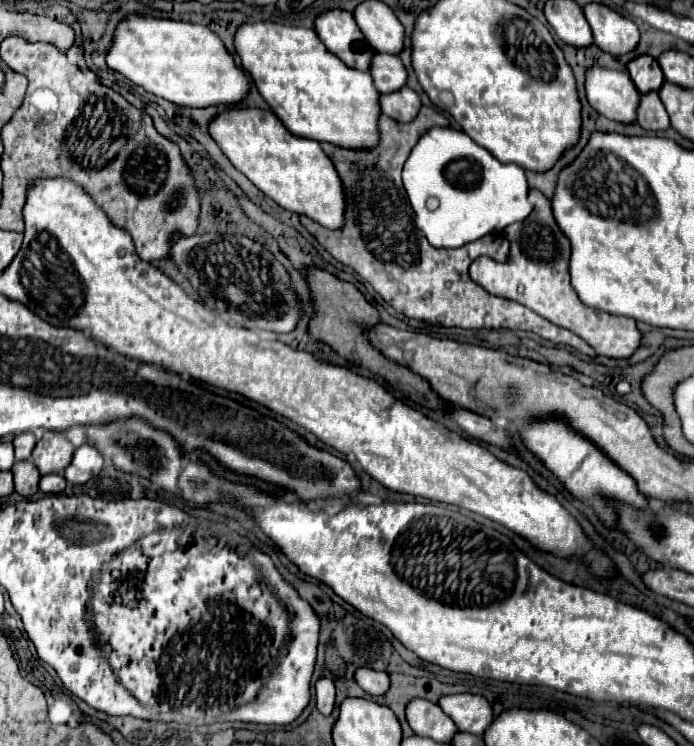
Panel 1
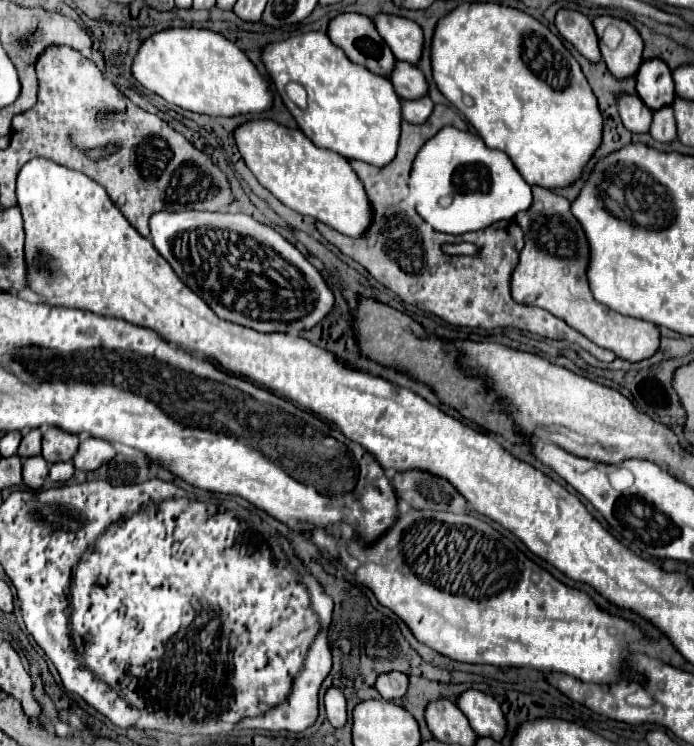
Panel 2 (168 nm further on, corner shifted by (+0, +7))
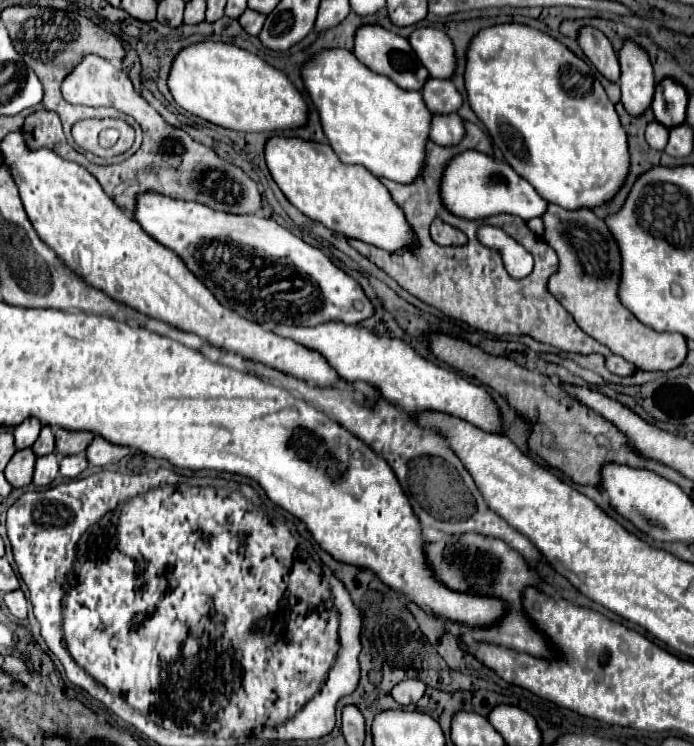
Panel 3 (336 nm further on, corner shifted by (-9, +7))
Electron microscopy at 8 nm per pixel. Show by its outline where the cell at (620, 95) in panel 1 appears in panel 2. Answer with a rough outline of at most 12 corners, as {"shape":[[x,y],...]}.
{"shape":[[628,92],[616,94],[622,124],[648,132],[652,110]]}

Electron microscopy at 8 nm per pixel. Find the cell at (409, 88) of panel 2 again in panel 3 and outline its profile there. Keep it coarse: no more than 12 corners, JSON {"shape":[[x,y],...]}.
{"shape":[[429,78],[423,100],[433,114],[451,114],[463,98],[449,80]]}

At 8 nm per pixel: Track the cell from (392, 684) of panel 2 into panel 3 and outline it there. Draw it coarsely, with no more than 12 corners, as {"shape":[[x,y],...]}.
{"shape":[[405,680],[391,690],[401,706],[415,704],[425,694],[421,680]]}

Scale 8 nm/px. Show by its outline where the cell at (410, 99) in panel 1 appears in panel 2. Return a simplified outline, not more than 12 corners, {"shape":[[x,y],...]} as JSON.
{"shape":[[428,96],[402,100],[402,118],[422,124],[434,108]]}

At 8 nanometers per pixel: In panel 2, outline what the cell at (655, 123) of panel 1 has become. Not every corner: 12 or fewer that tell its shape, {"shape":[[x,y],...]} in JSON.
{"shape":[[670,106],[652,112],[650,134],[658,142],[676,138]]}

